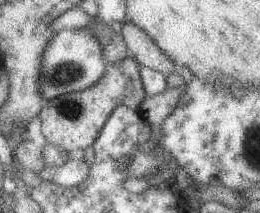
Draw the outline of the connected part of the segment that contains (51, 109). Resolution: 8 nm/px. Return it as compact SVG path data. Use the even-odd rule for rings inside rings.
M127 56L115 64L107 64L106 70L97 84L82 91L73 91L54 99L44 100L44 105L39 113L42 134L45 136L46 142L49 145L61 146L72 157L80 156L87 146L93 146L103 125L117 105L125 105L138 111L146 97L140 66L133 57Z

